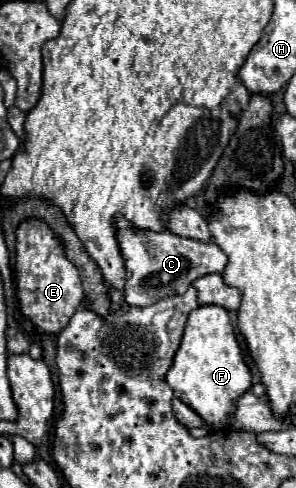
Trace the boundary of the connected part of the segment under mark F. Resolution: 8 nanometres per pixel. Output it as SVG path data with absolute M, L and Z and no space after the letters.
M198 306L190 312L182 344L166 374L174 396L188 404L206 424L224 428L234 412L234 400L252 386L250 368L242 358L242 350L234 336L230 312L222 306Z

